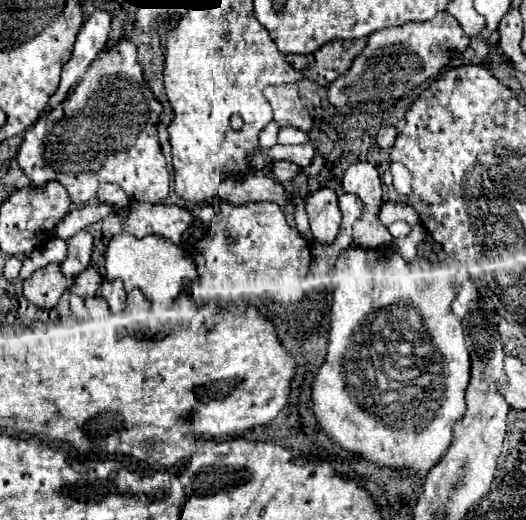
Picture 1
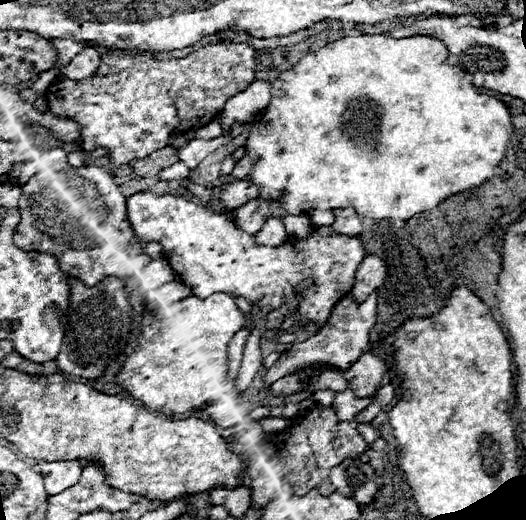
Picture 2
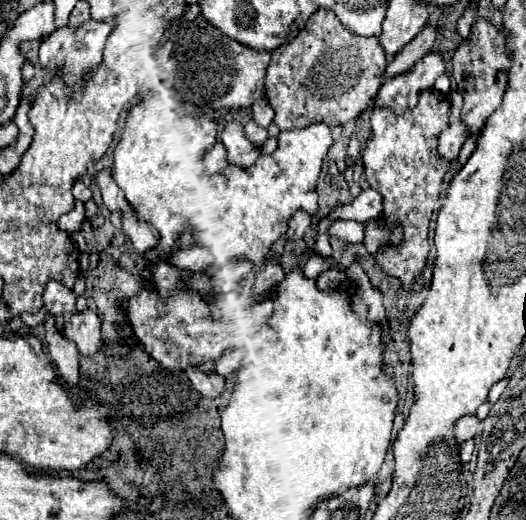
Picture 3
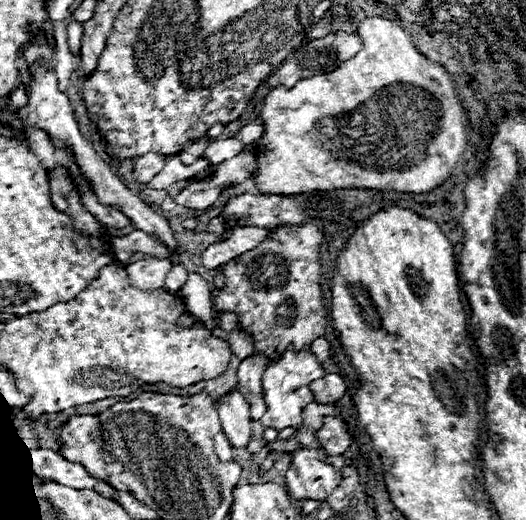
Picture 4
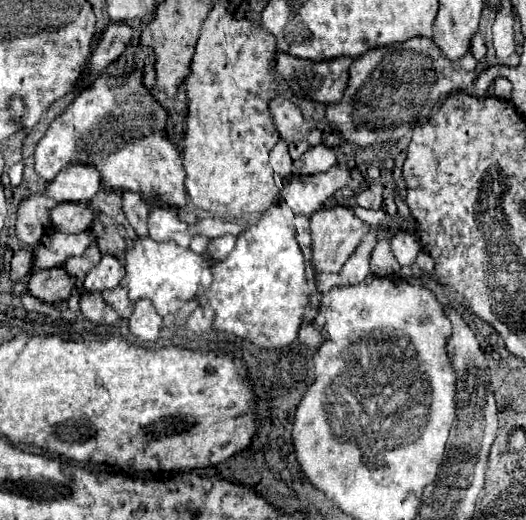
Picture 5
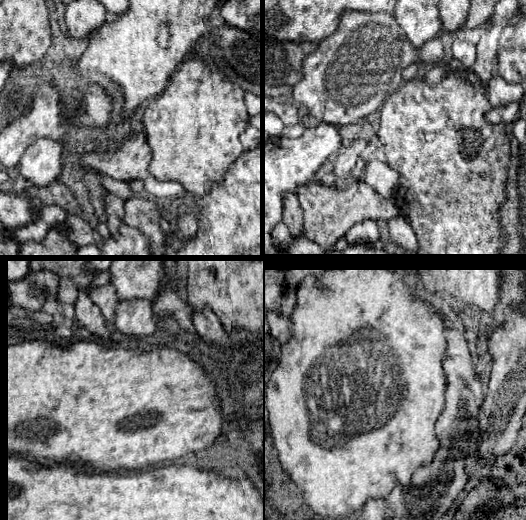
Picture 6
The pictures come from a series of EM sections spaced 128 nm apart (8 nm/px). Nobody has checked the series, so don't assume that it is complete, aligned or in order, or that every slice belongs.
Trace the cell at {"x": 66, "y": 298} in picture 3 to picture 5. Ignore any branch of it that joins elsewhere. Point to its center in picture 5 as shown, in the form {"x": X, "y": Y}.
{"x": 117, "y": 298}

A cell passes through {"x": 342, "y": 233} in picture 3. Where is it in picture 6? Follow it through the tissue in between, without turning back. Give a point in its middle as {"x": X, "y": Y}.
{"x": 329, "y": 212}

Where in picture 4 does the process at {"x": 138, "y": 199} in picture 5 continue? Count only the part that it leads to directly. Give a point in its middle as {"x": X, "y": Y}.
{"x": 223, "y": 447}

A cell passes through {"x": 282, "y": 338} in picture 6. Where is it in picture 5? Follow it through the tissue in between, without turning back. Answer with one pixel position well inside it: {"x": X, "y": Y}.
{"x": 308, "y": 335}

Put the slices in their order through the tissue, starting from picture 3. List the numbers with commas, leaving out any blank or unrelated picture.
3, 2, 6, 5, 1, 4

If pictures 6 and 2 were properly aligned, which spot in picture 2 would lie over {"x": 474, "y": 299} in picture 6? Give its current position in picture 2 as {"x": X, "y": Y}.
{"x": 248, "y": 41}

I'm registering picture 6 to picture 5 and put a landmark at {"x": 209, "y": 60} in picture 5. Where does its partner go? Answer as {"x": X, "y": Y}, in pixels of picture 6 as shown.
{"x": 171, "y": 45}

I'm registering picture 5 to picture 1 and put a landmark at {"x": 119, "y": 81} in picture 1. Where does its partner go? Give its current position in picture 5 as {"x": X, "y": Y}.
{"x": 139, "y": 80}

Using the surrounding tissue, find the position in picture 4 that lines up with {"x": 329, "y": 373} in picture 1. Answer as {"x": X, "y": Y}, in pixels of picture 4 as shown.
{"x": 404, "y": 197}

